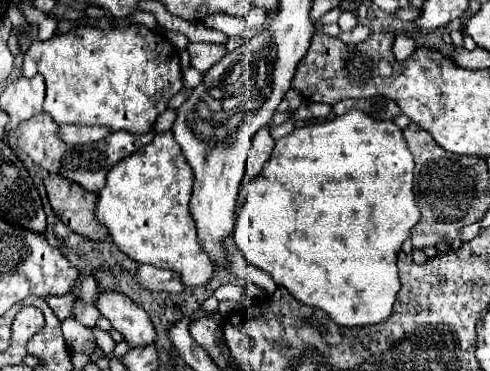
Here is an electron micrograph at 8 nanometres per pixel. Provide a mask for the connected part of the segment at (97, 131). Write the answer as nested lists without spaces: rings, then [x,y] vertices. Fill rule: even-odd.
[[[61,126],[61,138],[67,144],[89,144],[95,140],[103,140],[103,136],[111,134],[109,128],[103,126],[95,126],[95,128],[87,128],[87,126]]]

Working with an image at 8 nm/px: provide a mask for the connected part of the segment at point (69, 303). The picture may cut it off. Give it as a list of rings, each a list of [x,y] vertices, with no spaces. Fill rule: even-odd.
[[[65,294],[65,296],[48,296],[47,304],[53,308],[53,312],[55,312],[55,316],[63,322],[63,320],[67,320],[67,318],[75,318],[73,316],[73,312],[71,312],[71,308],[75,306],[75,300],[79,300],[79,296],[75,296],[75,294]]]

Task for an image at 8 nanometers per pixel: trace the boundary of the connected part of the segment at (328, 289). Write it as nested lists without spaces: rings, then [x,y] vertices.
[[[351,110],[343,116],[337,116],[335,120],[323,122],[323,124],[295,128],[289,136],[279,138],[275,142],[275,150],[273,150],[271,158],[265,162],[261,174],[247,182],[245,192],[247,192],[247,196],[245,196],[245,204],[241,206],[241,212],[235,222],[233,240],[249,264],[271,274],[271,278],[275,280],[277,286],[287,288],[299,302],[323,310],[339,326],[355,328],[355,326],[379,324],[391,314],[395,296],[401,288],[399,278],[397,278],[397,266],[395,266],[397,254],[401,250],[401,244],[411,236],[411,228],[421,218],[421,212],[415,204],[415,194],[413,194],[413,156],[407,148],[403,132],[397,128],[397,124],[385,122],[385,120],[373,120],[371,116],[367,116],[359,110]]]

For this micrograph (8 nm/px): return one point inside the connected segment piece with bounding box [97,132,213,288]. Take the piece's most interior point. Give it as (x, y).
(145, 204)

